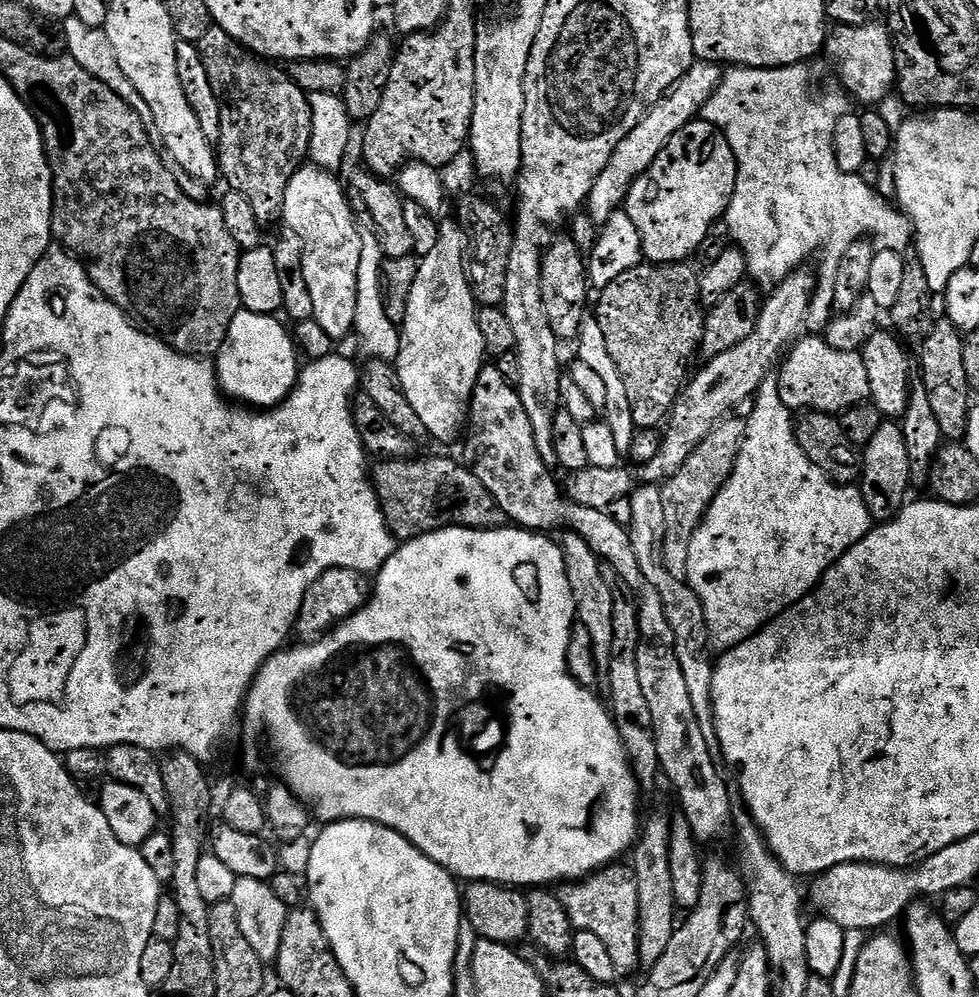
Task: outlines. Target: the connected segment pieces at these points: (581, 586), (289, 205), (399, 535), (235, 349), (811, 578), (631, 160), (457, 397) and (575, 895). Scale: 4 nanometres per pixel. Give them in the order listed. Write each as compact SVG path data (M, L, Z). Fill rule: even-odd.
M565 531L561 536L564 537L559 537L558 543L564 555L566 578L576 607L576 620L579 627L585 628L590 634L592 653L597 665L607 665L614 646L614 608L612 591L606 586L600 573L602 561L578 533Z
M315 166L300 167L294 178L290 178L290 186L286 186L282 220L292 227L289 229L302 242L302 274L306 274L306 287L314 301L312 319L330 334L333 342L339 342L355 326L362 235L341 181Z
M417 458L402 460L381 459L380 465L373 467L370 472L372 485L376 487L376 497L380 499L380 506L384 509L384 520L388 524L388 531L397 541L413 540L440 528L483 528L491 530L499 528L505 523L503 510L494 502L490 490L478 482L471 467L463 463L455 464L452 460L432 460L427 464Z
M241 310L230 322L230 330L226 334L226 342L220 347L214 360L216 378L220 382L220 391L229 401L239 402L252 410L275 408L283 402L296 386L298 375L298 353L292 342L292 333L279 324L276 316L263 316Z
M766 382L752 400L752 412L746 418L744 441L734 470L708 507L704 520L694 530L694 538L690 538L686 583L702 602L711 647L737 648L790 605L809 595L829 568L841 560L873 524L866 502L860 499L859 487L835 484L806 458L802 446L798 446L793 409L782 402L776 383Z
M711 62L693 64L657 104L649 107L638 126L634 126L634 130L630 130L630 134L622 138L622 142L618 142L610 162L606 162L606 170L602 170L588 196L586 212L591 216L593 225L602 226L611 216L621 211L628 199L628 191L632 189L632 183L656 161L658 154L662 154L662 150L668 145L670 138L678 134L678 130L685 128L703 113L706 102L720 84L721 75L721 65Z
M449 218L440 224L438 246L434 246L434 250L423 257L421 264L424 265L417 270L416 277L410 280L406 318L400 333L400 353L394 361L394 367L402 382L402 390L406 398L410 398L410 406L414 406L414 414L422 418L422 426L426 426L428 436L444 444L452 444L460 435L460 439L465 435L472 391L481 368L486 364L482 332L478 330L476 321L478 305L472 297L472 288L468 285L465 272L466 233L455 219Z
M613 862L607 868L585 876L579 882L564 882L559 885L558 897L569 921L576 932L589 932L606 946L617 973L637 971L640 963L638 938L638 882L631 867Z

